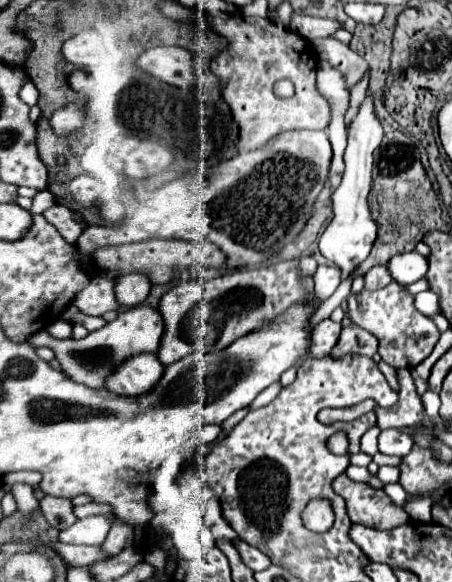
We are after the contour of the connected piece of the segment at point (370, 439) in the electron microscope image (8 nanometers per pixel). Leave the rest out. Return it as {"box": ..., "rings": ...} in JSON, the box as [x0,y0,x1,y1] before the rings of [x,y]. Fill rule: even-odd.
{"box":[361,426,379,456],"rings":[[[373,426],[371,430],[367,430],[367,434],[363,434],[361,438],[361,452],[369,454],[369,456],[375,456],[379,450],[377,450],[377,436],[379,436],[379,428]]]}

